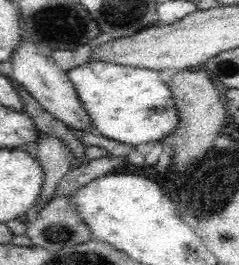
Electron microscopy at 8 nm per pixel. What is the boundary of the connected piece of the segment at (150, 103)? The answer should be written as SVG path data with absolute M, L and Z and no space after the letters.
M89 59L85 63L70 67L66 72L69 82L73 84L78 101L88 113L91 130L116 140L116 142L131 144L146 144L162 137L170 137L170 132L177 125L178 113L174 109L173 96L167 85L160 81L160 72L144 67L124 66L120 63Z

